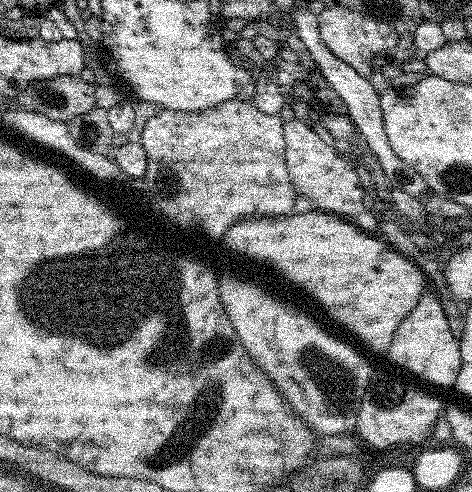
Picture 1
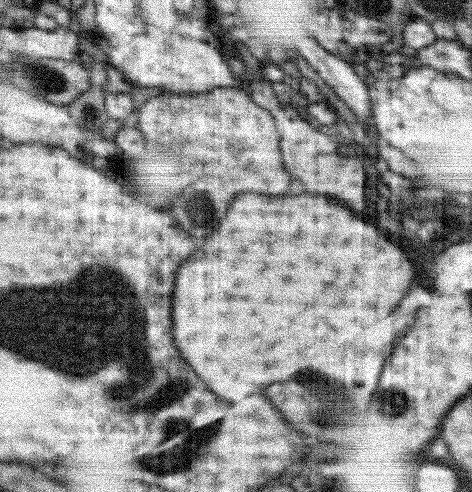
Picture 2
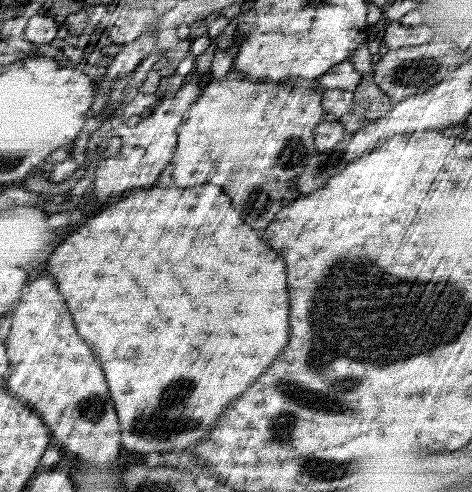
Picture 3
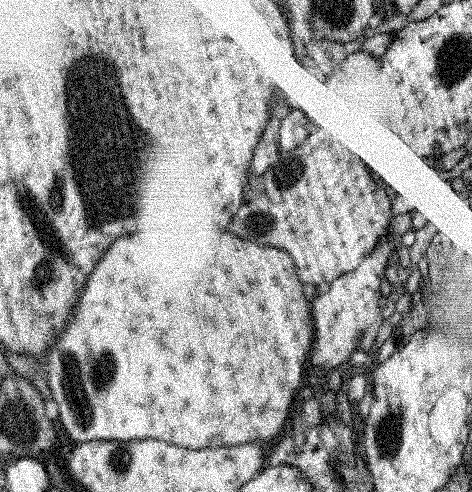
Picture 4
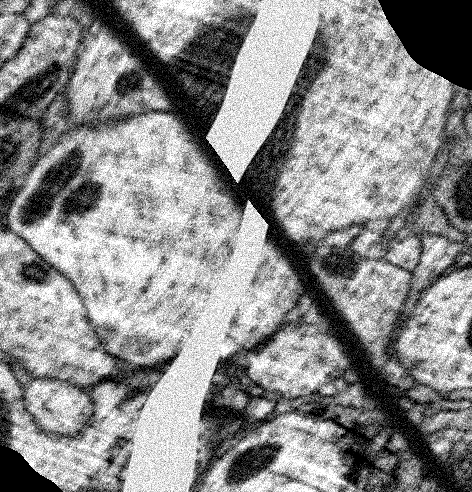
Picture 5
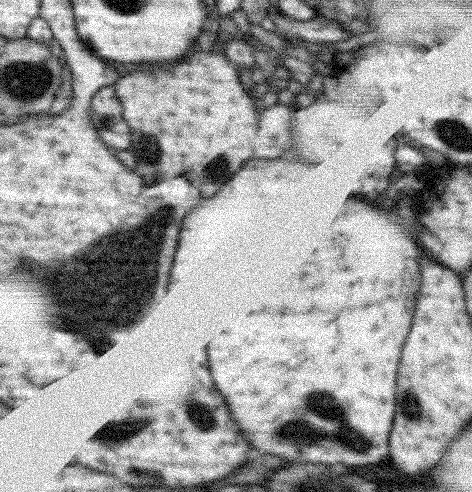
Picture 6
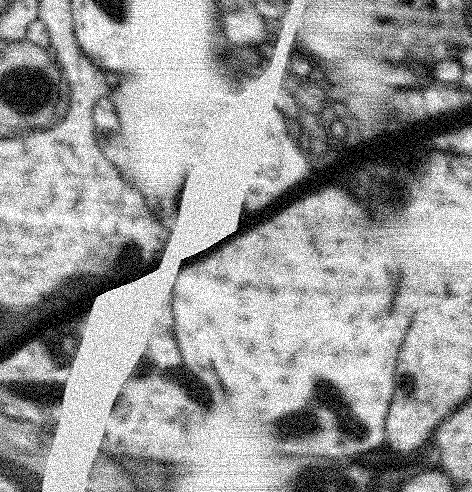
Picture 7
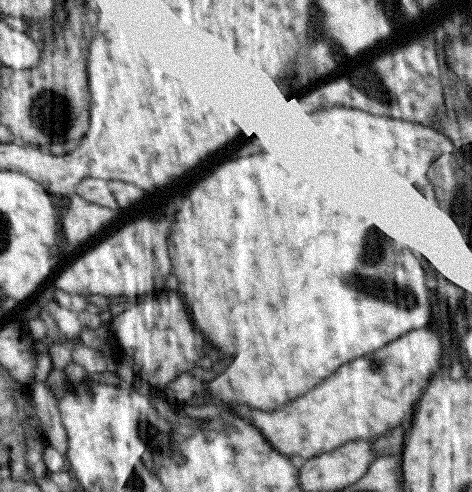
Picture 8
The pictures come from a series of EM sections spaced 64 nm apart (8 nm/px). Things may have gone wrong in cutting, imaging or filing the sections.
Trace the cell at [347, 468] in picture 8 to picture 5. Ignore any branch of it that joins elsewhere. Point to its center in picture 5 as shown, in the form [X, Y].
[61, 410]

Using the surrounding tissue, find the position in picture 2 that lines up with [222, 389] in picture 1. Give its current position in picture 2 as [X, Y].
[195, 417]

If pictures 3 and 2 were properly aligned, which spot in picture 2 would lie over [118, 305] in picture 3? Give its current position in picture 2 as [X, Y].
[338, 312]

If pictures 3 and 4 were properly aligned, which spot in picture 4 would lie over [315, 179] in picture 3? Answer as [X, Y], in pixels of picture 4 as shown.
[254, 164]

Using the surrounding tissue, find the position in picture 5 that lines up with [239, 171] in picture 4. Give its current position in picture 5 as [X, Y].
[311, 226]

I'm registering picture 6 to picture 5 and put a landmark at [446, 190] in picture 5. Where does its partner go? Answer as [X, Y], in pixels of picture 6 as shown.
[39, 102]

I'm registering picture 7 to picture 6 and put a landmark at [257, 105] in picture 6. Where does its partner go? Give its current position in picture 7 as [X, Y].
[309, 150]

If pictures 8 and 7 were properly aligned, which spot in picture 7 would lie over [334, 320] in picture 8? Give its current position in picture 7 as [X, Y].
[357, 362]

